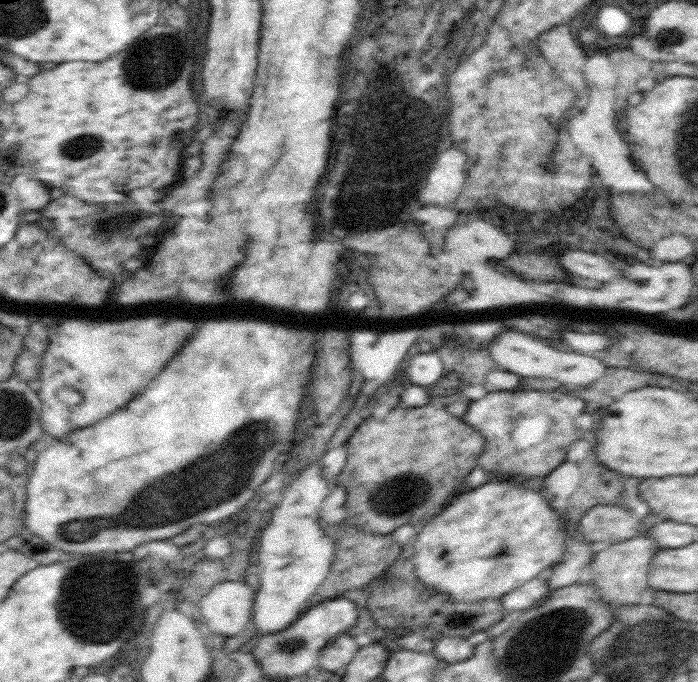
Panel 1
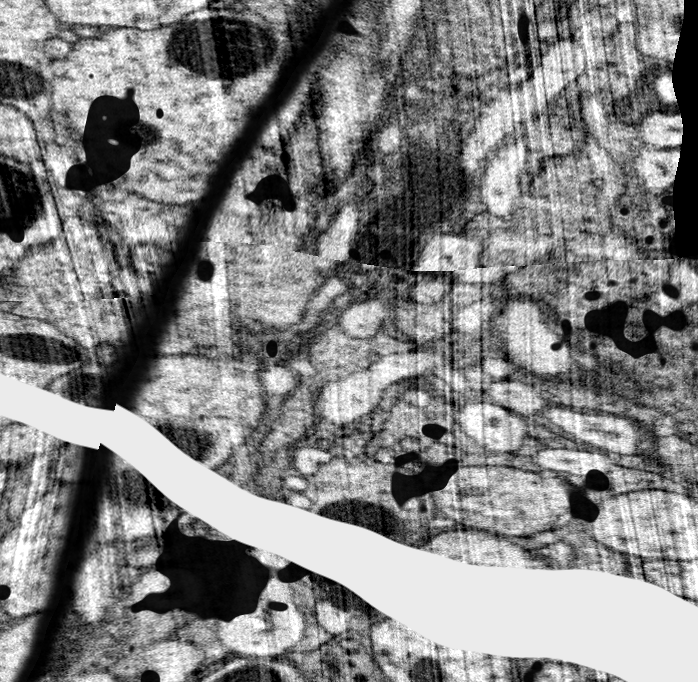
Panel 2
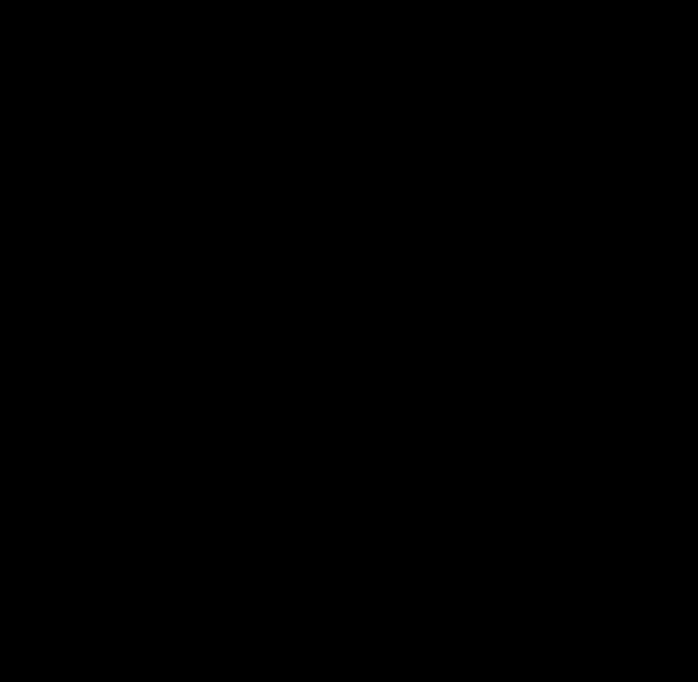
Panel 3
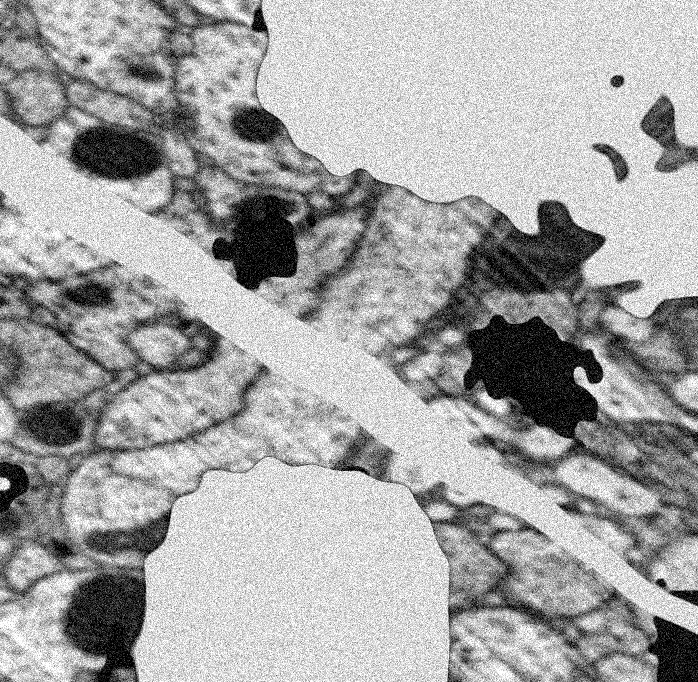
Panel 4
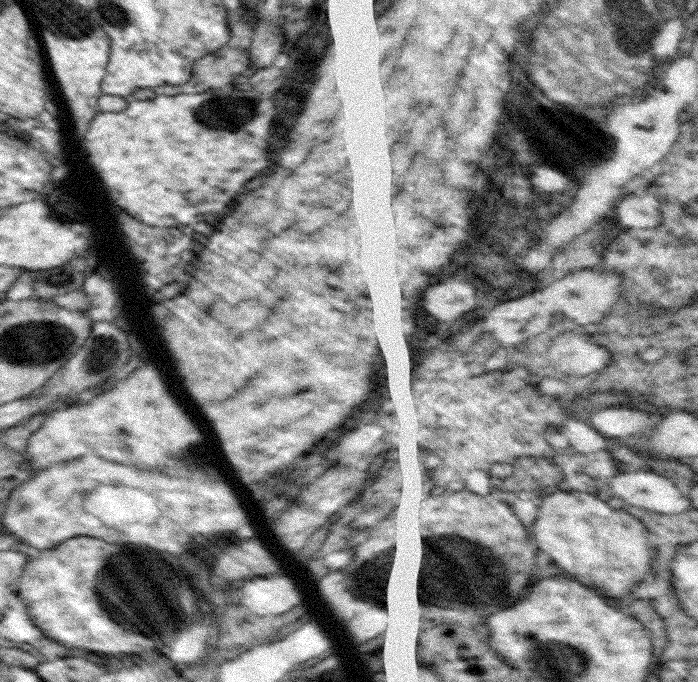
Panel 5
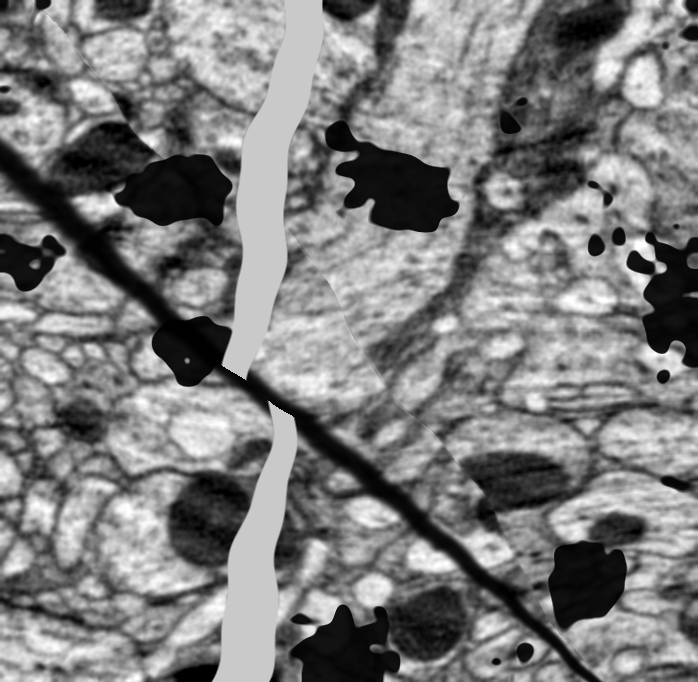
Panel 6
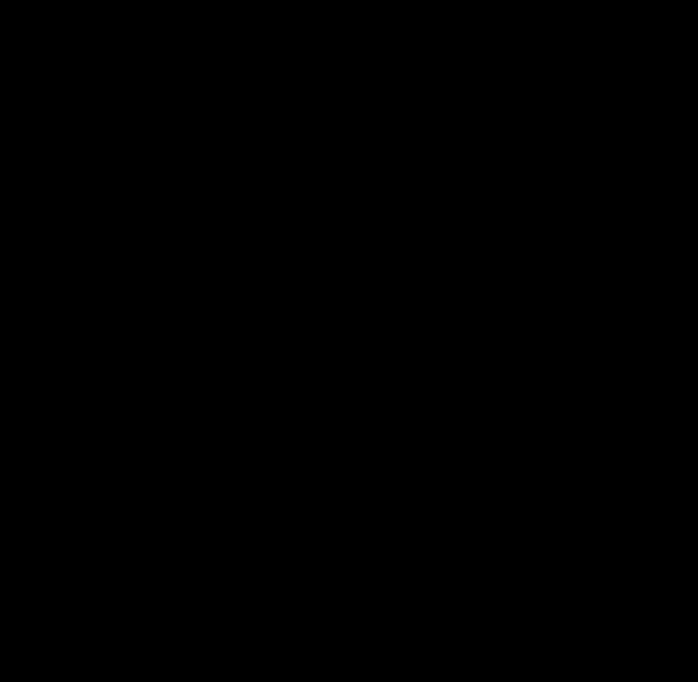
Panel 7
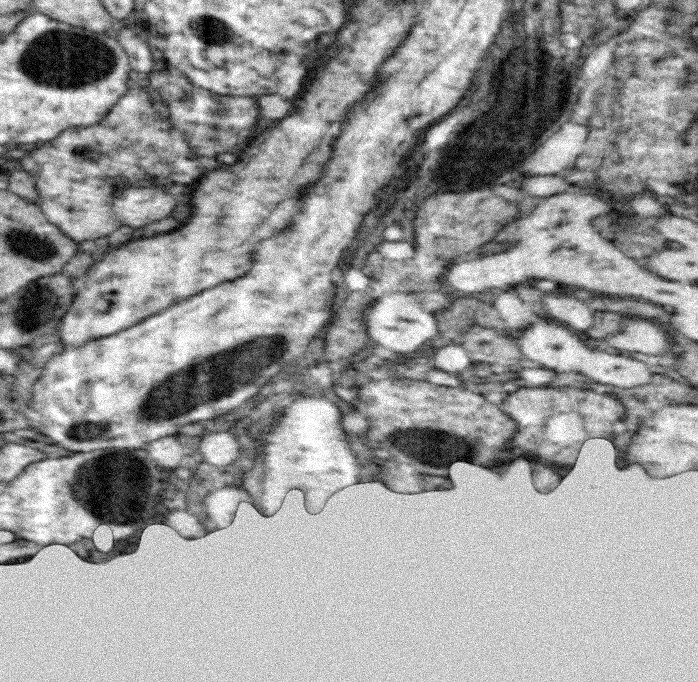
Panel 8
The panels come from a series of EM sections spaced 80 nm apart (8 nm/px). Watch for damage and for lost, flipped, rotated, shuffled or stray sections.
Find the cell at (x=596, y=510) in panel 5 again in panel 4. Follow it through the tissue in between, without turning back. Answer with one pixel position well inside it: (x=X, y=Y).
(x=559, y=575)

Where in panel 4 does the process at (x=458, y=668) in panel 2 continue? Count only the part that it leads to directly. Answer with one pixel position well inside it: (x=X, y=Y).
(x=506, y=656)

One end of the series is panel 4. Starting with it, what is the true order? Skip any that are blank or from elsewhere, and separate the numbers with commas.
4, 1, 8, 2, 6, 5

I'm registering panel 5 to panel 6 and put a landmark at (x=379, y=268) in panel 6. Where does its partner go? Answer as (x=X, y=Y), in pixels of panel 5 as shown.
(x=268, y=377)

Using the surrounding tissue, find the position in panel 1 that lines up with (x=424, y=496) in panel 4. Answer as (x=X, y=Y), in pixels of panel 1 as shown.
(x=394, y=381)

